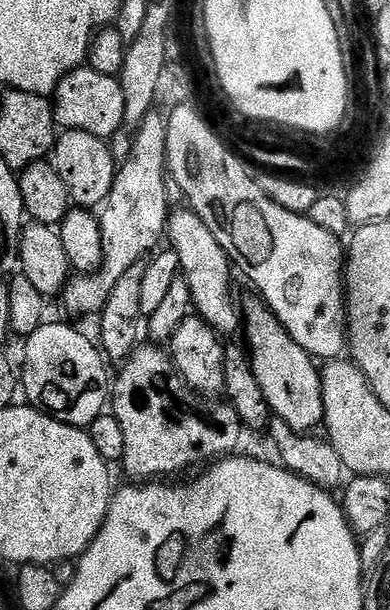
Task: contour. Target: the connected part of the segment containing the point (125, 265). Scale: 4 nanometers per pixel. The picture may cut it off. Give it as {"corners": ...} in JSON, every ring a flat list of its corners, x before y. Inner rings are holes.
{"corners":[[158,114,143,117,142,124,133,132,130,151,121,160,114,176,112,193,100,208,104,245,102,267,92,275,71,278,60,296,60,302,74,315,97,316,108,301,116,281,120,281,120,277,124,277,132,265,143,262,159,246,158,242,163,242,172,204,166,200,167,116]]}

